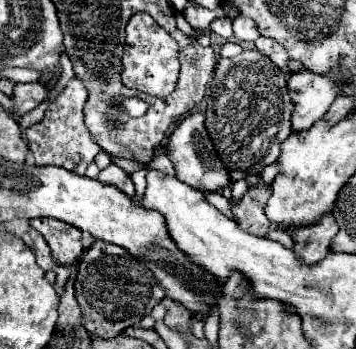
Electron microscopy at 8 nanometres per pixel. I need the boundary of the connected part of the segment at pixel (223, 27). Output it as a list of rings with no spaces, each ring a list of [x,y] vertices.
[[[221,17],[221,19],[215,19],[213,23],[211,23],[211,31],[213,33],[217,33],[217,35],[221,35],[221,37],[225,37],[227,41],[233,37],[233,31],[231,31],[231,19],[227,19],[227,17]]]

